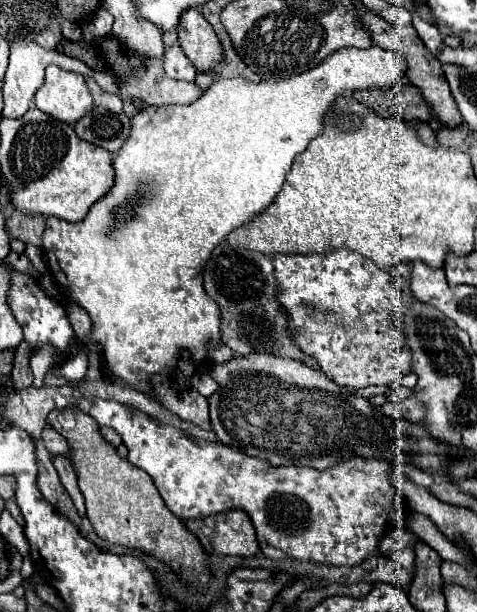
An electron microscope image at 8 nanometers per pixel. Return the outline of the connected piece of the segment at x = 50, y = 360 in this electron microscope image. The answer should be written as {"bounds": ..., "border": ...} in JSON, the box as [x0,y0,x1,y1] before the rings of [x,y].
{"bounds":[30,350,58,388],"border":[[[38,350],[38,354],[32,356],[30,366],[32,366],[32,374],[34,374],[34,382],[32,382],[34,388],[42,388],[44,372],[46,372],[46,368],[50,368],[54,362],[58,362],[58,358],[50,356],[50,350]]]}

